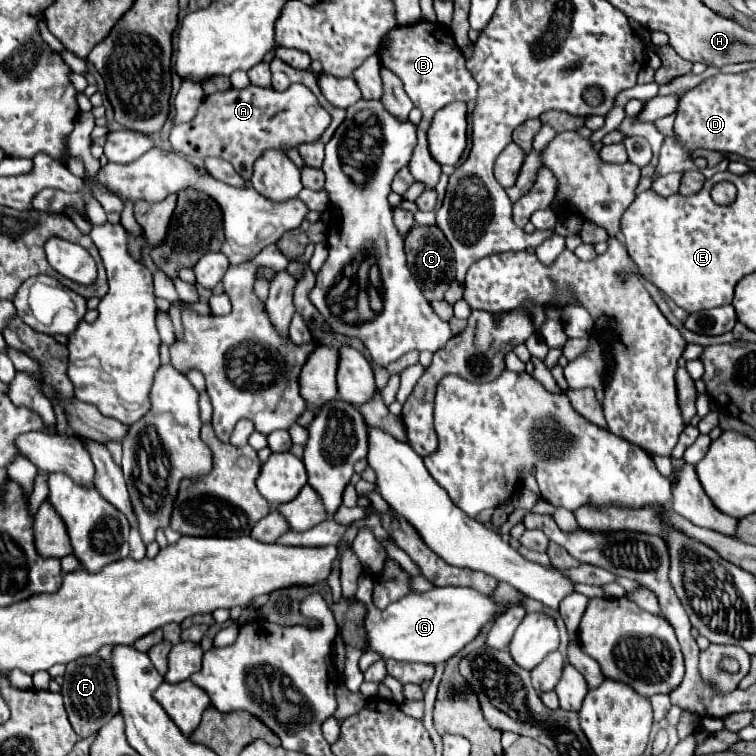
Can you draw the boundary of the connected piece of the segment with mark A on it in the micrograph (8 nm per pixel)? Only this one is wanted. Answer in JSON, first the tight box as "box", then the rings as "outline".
{"box":[170,83,328,181],"outline":[[[294,83],[286,91],[250,85],[240,91],[228,89],[206,97],[192,121],[172,129],[170,143],[176,153],[186,157],[204,159],[208,155],[216,155],[228,159],[236,173],[244,181],[250,181],[254,161],[262,157],[266,149],[280,149],[284,153],[288,149],[298,149],[304,143],[320,139],[328,129],[328,123],[328,111],[324,111],[316,95],[302,83]]]}

